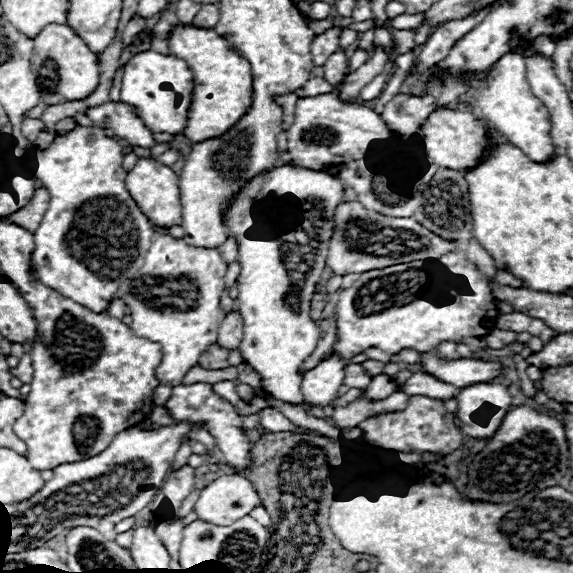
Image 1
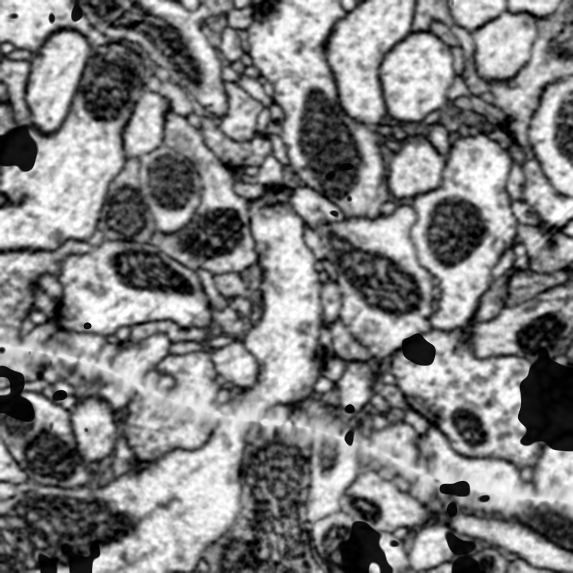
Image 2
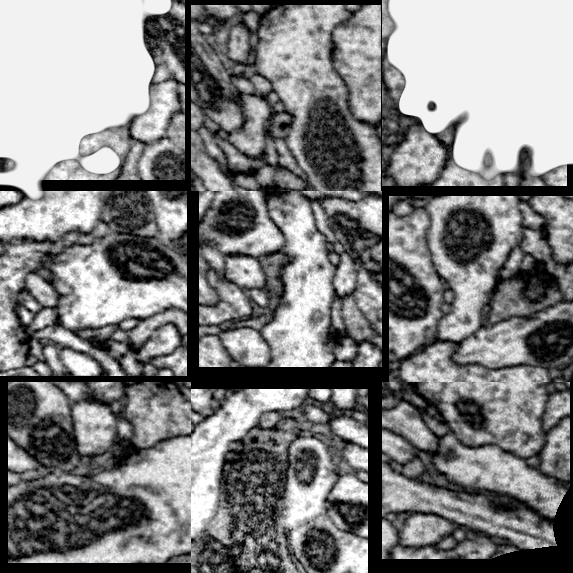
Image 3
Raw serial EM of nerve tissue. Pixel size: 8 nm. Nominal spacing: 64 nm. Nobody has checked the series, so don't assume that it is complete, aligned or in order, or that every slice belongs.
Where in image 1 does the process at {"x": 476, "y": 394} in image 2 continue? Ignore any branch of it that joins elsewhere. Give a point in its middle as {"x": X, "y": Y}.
{"x": 93, "y": 378}

